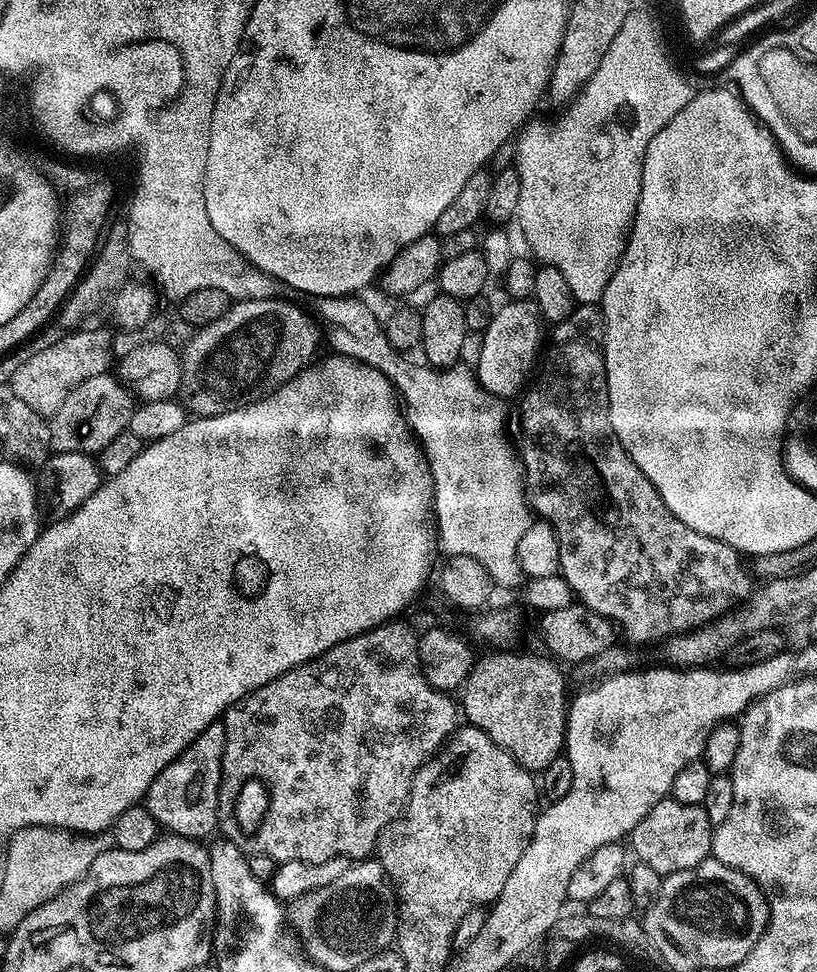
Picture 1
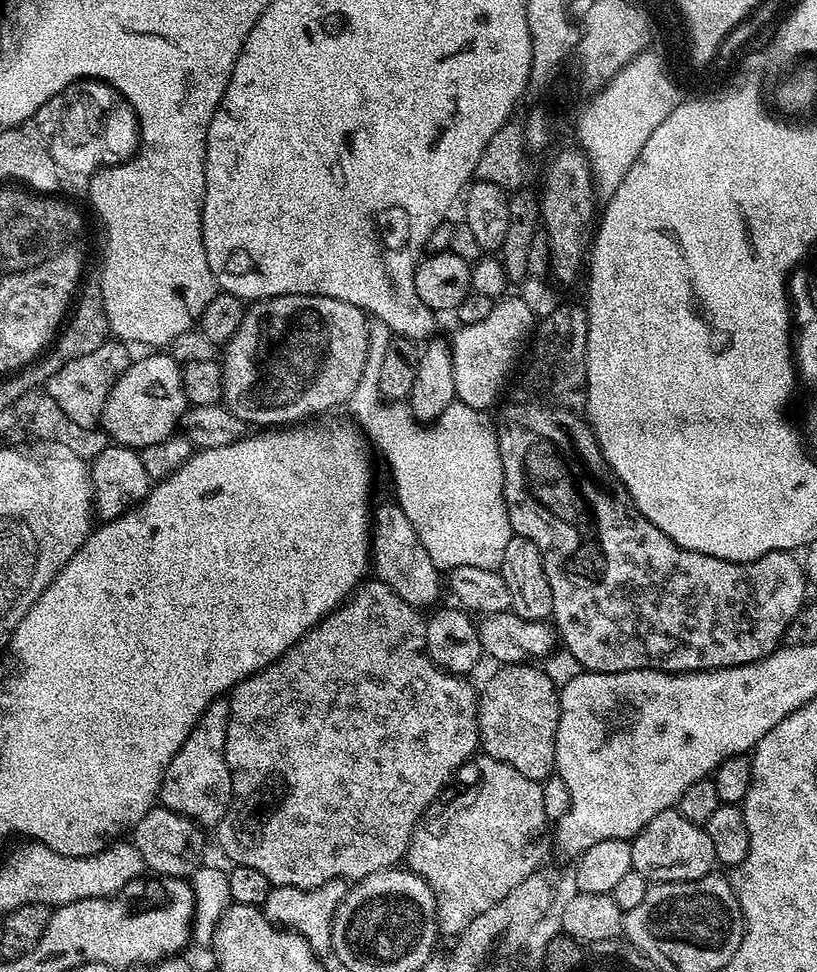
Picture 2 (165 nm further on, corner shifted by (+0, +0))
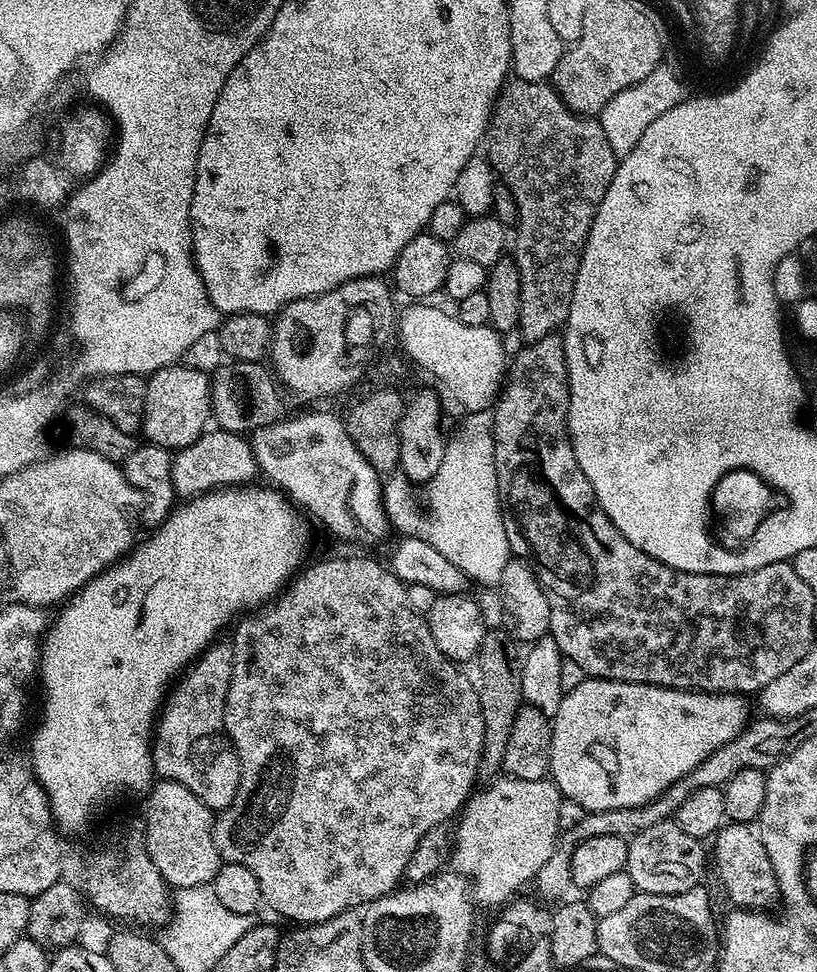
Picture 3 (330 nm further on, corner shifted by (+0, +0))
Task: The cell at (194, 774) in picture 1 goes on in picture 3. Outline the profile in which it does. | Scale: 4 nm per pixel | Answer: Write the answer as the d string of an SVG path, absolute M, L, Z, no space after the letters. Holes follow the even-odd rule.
M217 642L184 669L162 705L154 729L152 746L152 766L155 775L160 780L178 782L186 786L186 790L190 790L194 798L198 798L216 814L232 805L240 785L240 759L236 757L228 733L224 731L224 703L230 690L233 651L231 643Z

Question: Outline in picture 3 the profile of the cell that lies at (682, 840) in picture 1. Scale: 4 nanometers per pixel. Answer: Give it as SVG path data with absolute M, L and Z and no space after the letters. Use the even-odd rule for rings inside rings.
M675 819L658 822L658 826L646 826L642 834L628 840L628 866L626 871L634 882L637 892L649 892L659 896L673 896L682 894L686 890L697 887L704 876L704 860L706 864L706 848L698 838L690 838L682 826L678 826Z

